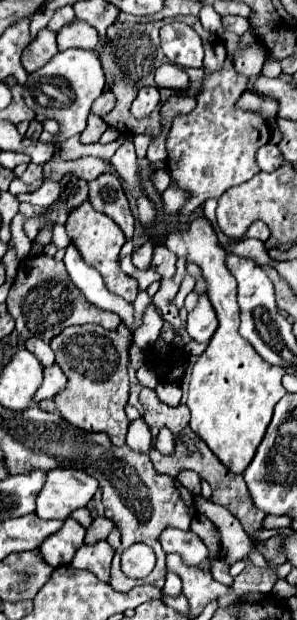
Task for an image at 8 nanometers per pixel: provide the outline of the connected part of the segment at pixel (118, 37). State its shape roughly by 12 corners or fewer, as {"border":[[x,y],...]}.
{"border":[[113,23],[101,59],[119,133],[157,135],[159,111],[133,119],[135,93],[165,63],[153,23]]}

